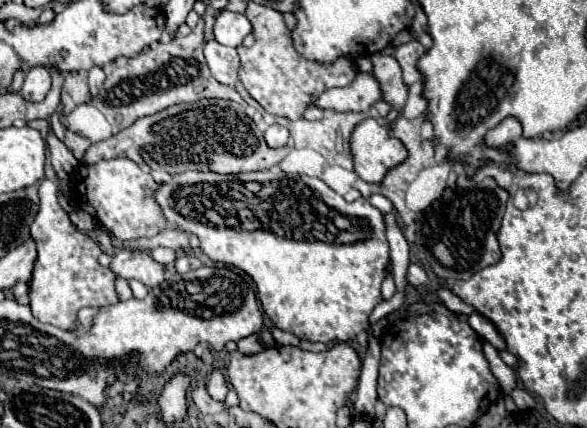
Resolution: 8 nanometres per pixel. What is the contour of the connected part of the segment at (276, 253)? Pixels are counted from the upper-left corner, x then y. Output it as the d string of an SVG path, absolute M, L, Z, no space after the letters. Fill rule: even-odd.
M185 171L181 175L173 175L171 183L159 185L157 201L163 207L163 213L169 223L179 225L179 229L195 233L201 241L201 249L219 263L235 265L243 269L257 283L257 295L265 309L269 321L299 339L321 341L321 343L337 343L351 341L357 333L369 327L369 315L377 303L381 303L381 283L385 279L385 269L389 265L389 247L385 239L383 215L375 209L367 199L359 197L355 203L347 203L339 193L335 193L327 183L317 177L299 175L299 183L307 183L331 211L339 211L339 215L347 215L347 219L355 219L359 223L359 239L355 243L319 243L319 239L279 239L279 235L271 235L271 231L231 231L231 227L211 227L211 223L199 223L199 219L187 219L187 215L179 215L179 187L187 187L187 183L199 183L199 179L211 179L211 173L201 171Z

